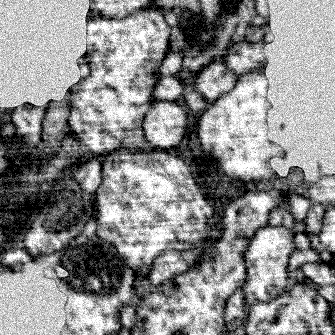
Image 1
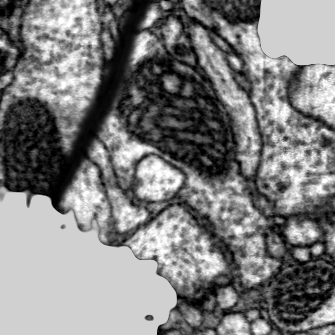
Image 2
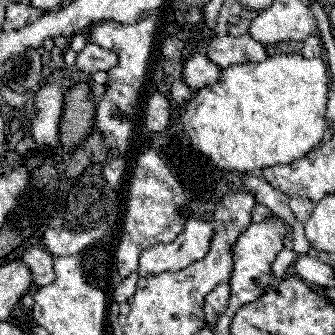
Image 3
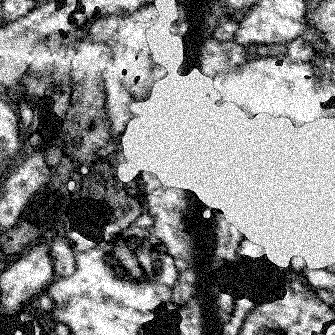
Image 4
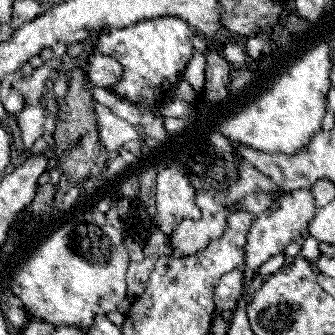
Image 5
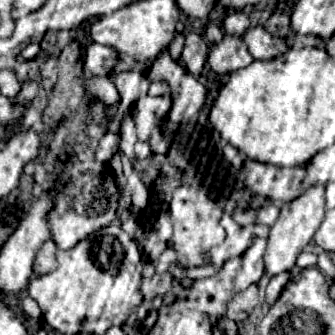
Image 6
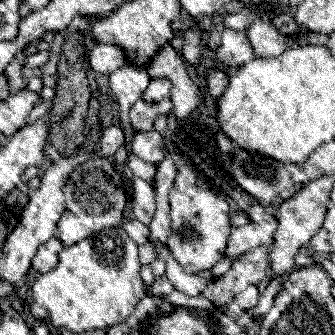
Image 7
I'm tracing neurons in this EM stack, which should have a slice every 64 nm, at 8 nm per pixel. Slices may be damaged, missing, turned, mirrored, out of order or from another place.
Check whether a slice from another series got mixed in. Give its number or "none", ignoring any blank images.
2

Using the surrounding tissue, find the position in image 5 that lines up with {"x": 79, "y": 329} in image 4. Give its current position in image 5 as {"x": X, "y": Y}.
{"x": 27, "y": 303}

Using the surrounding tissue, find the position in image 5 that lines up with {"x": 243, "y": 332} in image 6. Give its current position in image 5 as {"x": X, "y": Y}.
{"x": 230, "y": 318}

